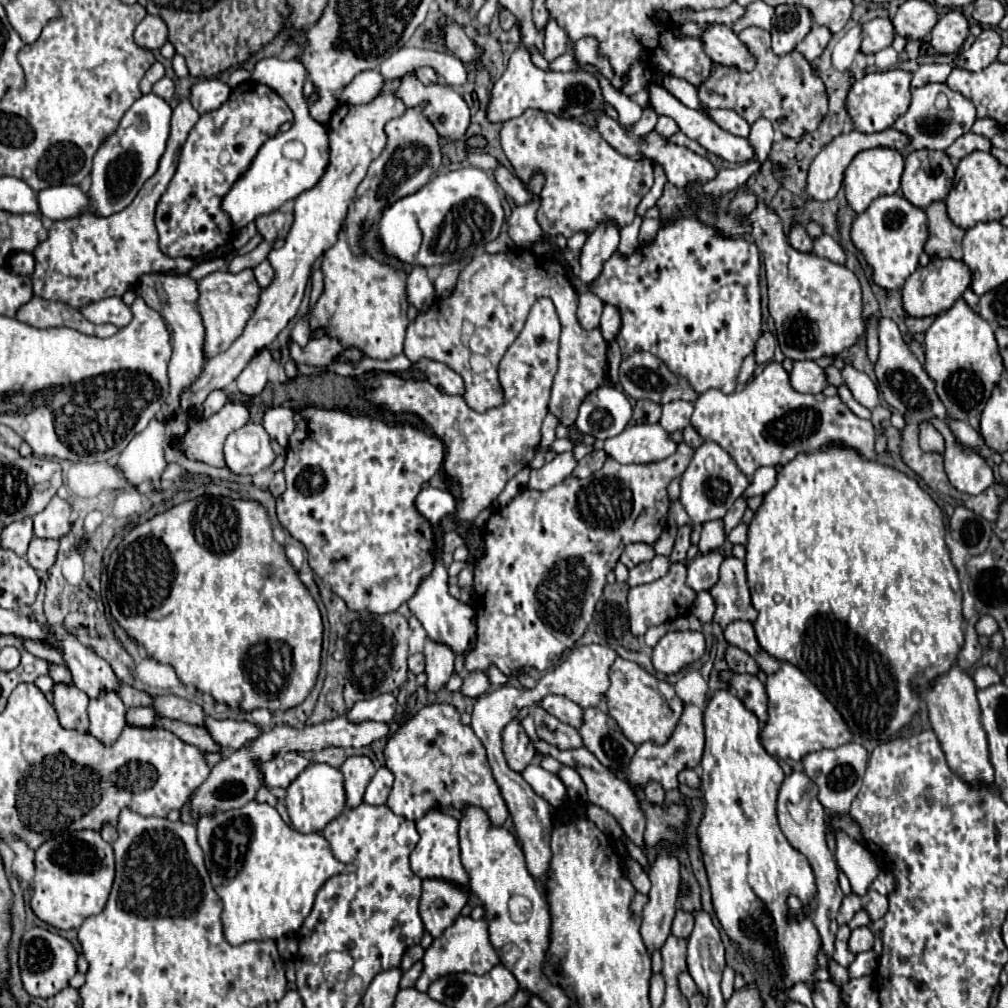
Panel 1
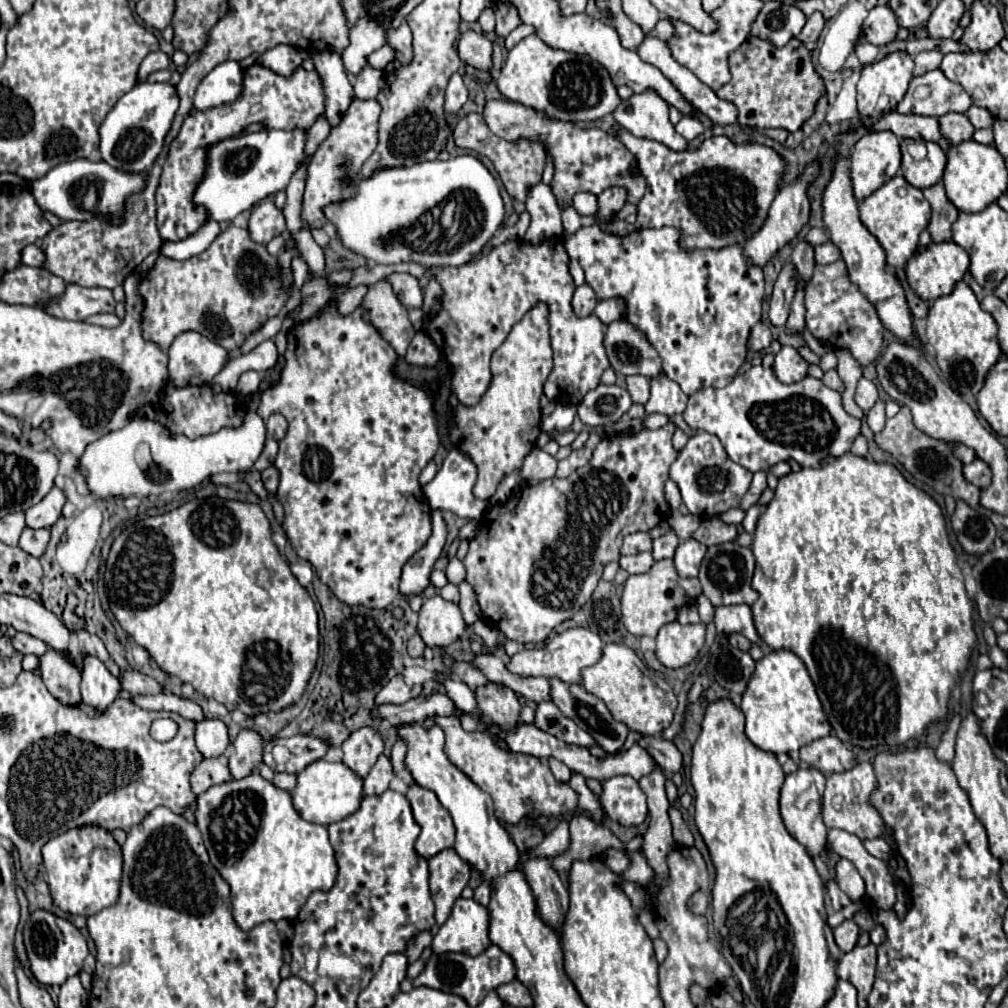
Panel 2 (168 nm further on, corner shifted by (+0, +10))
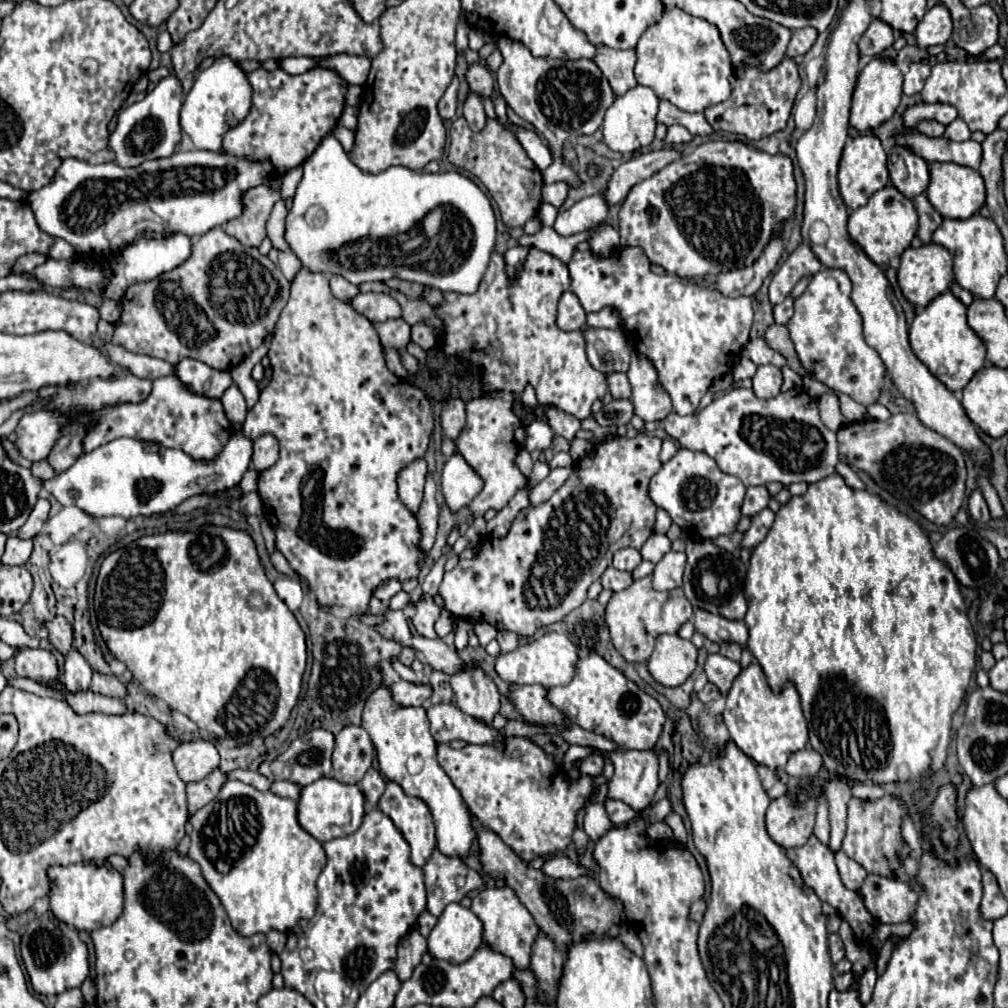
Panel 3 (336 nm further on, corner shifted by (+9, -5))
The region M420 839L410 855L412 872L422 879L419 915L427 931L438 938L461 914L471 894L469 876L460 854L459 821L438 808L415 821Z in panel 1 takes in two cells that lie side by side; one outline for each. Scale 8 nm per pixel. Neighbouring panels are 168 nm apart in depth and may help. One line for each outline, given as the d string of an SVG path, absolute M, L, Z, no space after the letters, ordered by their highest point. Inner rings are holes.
M437 808L417 819L415 824L420 839L410 855L412 872L422 880L440 879L448 881L448 883L453 883L470 895L469 876L466 868L462 865L460 854L459 821Z
M424 879L419 899L419 915L427 931L438 938L461 914L469 898L463 889L440 879Z

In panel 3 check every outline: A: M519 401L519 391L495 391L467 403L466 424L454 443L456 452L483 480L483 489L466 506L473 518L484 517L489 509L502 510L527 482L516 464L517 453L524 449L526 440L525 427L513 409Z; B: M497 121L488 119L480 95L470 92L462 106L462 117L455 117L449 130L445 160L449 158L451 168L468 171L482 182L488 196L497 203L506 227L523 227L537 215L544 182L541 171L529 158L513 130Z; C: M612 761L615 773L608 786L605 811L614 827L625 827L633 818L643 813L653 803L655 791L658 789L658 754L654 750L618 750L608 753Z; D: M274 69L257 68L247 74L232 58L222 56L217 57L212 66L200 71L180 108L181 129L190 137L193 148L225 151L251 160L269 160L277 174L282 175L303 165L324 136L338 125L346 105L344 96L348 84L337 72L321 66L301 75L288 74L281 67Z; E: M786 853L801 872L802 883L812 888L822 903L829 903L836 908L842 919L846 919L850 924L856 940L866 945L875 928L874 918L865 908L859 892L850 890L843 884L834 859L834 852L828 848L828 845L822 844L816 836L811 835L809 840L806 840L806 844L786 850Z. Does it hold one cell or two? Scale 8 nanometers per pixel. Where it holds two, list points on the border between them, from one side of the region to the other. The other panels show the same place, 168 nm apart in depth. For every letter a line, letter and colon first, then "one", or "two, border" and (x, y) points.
A: one
B: two, border (462, 117), (473, 131), (480, 131), (485, 126), (487, 118)
C: two, border (607, 797), (621, 799), (639, 814)
D: two, border (247, 74), (246, 80), (251, 91), (250, 107), (238, 123), (222, 134), (222, 150)
E: one

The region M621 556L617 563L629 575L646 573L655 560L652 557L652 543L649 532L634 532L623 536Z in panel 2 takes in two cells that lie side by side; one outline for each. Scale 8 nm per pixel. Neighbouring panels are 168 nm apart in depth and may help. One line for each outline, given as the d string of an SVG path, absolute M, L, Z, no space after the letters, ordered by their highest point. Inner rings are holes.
M634 532L623 536L623 545L621 545L621 555L637 555L645 551L651 552L653 539L649 532Z
M645 551L637 555L621 555L617 563L619 563L621 569L624 569L629 575L634 575L646 573L646 571L652 568L655 560L652 557L652 552Z

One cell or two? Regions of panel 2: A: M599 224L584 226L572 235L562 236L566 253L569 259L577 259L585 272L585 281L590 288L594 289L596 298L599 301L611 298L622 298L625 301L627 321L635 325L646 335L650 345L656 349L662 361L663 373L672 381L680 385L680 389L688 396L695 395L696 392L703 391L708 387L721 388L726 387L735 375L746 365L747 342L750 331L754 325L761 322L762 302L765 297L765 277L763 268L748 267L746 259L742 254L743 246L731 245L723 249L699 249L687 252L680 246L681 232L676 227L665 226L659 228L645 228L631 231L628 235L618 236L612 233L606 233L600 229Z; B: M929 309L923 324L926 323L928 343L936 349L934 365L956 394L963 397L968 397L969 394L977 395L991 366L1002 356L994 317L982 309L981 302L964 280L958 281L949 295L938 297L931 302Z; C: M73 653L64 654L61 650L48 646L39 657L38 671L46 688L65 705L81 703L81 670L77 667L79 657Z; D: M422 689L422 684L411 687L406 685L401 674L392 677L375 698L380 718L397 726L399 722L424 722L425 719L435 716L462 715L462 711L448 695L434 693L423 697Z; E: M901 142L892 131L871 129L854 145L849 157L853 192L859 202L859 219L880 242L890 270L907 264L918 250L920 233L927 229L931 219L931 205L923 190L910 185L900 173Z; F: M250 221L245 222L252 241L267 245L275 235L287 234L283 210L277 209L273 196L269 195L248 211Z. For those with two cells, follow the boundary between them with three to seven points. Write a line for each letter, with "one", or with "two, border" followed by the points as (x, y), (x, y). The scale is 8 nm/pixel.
A: one
B: one
C: one
D: two, border (420, 696), (409, 698), (400, 703), (380, 703), (378, 705)
E: two, border (899, 173), (892, 176), (859, 202)
F: one

